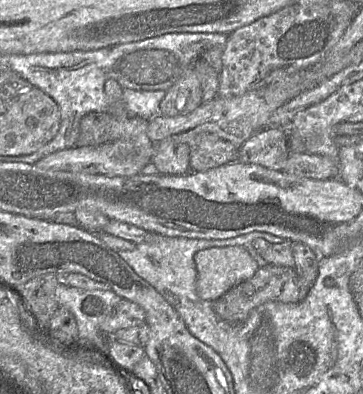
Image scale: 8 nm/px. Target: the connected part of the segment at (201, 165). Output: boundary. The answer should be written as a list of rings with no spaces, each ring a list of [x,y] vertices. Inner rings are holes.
[[[212,134],[197,136],[189,147],[191,171],[205,171],[238,160],[239,148]]]

